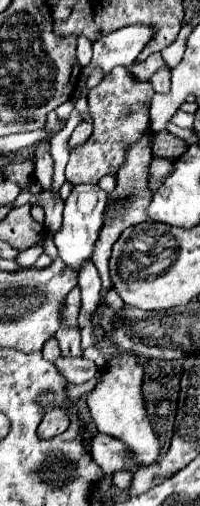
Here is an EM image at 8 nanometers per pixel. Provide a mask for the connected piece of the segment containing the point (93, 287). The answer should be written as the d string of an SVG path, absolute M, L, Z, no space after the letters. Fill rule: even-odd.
M83 261L79 267L79 287L81 287L81 309L79 309L79 329L81 329L81 349L95 347L91 315L101 301L101 279L93 261Z

